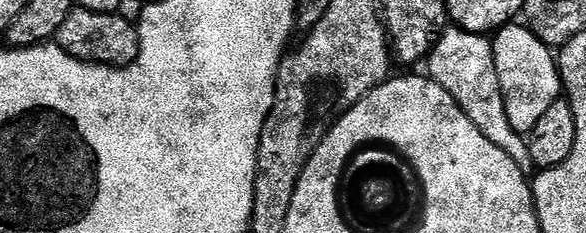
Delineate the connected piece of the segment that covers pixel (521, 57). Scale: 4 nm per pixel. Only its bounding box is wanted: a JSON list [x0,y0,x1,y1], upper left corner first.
[493,25,563,137]

